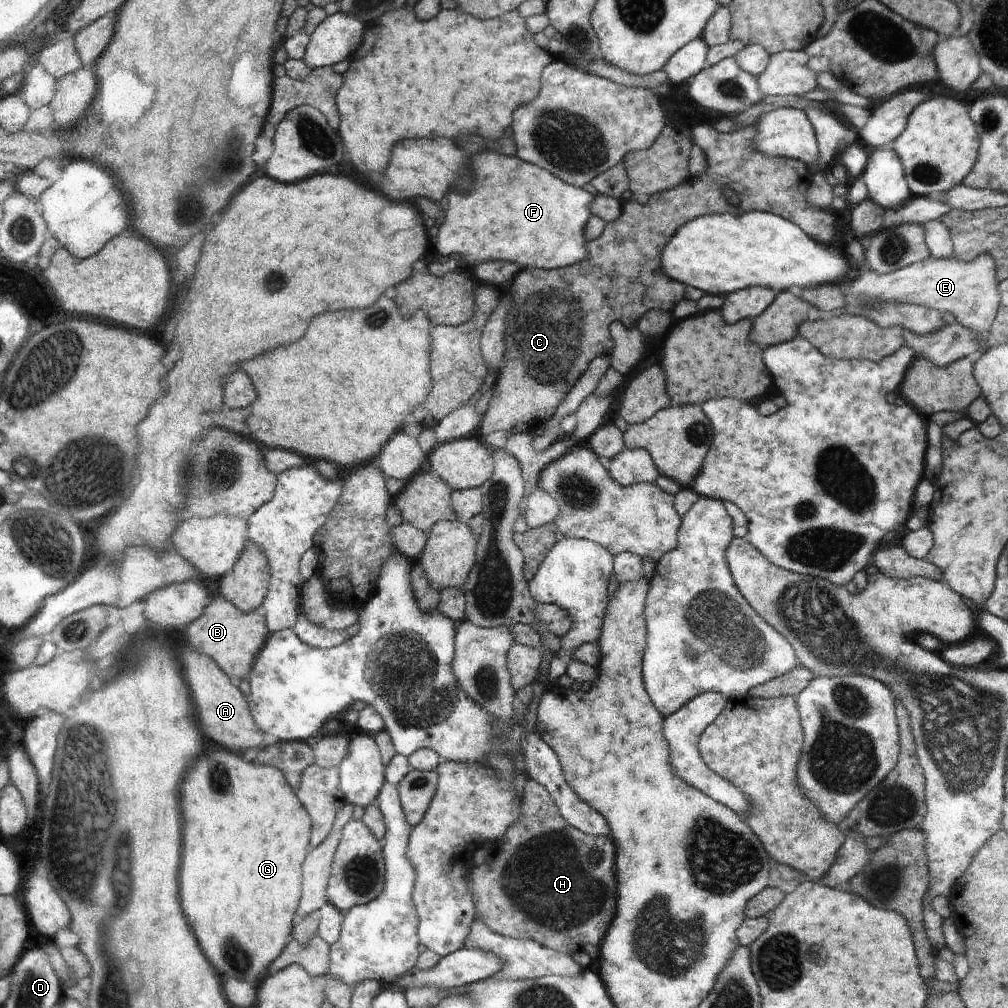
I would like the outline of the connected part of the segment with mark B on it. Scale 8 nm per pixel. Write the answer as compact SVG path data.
M219 593L212 604L206 608L205 614L188 626L190 644L198 652L214 656L214 660L217 660L225 672L230 672L230 676L234 676L234 680L244 680L250 668L253 668L252 664L268 636L268 630L264 628L264 618L266 616L261 609L244 612L234 604L234 600Z

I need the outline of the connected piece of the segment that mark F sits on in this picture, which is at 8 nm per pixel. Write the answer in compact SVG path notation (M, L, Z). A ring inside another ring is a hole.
M484 152L480 156L472 156L469 160L471 169L470 190L468 192L452 192L448 194L448 210L434 227L435 248L442 256L458 257L466 260L469 266L476 266L486 260L508 260L526 268L564 268L581 263L589 258L586 250L584 228L590 220L590 204L594 196L588 190L568 186L566 181L554 178L550 172L520 162L515 156L502 153Z

